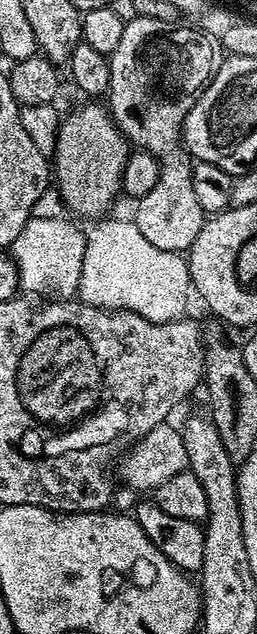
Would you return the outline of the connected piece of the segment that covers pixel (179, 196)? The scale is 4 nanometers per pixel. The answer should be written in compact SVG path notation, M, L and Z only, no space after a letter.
M145 17L124 22L122 40L110 54L110 87L106 94L107 108L124 136L135 148L145 149L160 160L158 183L137 203L138 231L154 247L178 254L192 248L206 220L194 196L194 161L184 148L182 126L218 68L213 38L211 41L202 30L184 24Z

